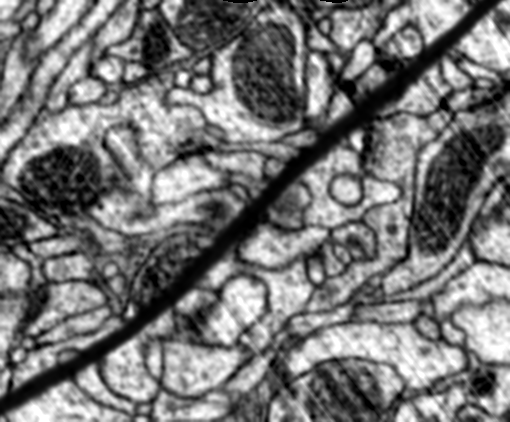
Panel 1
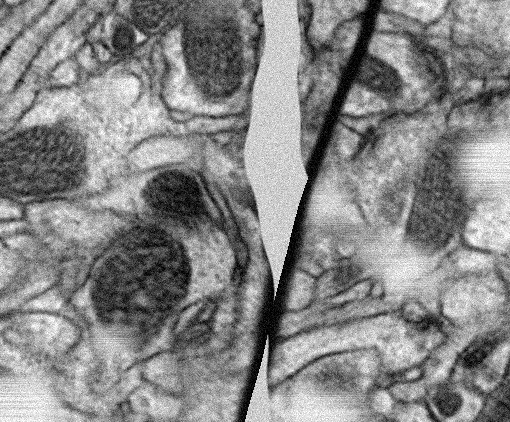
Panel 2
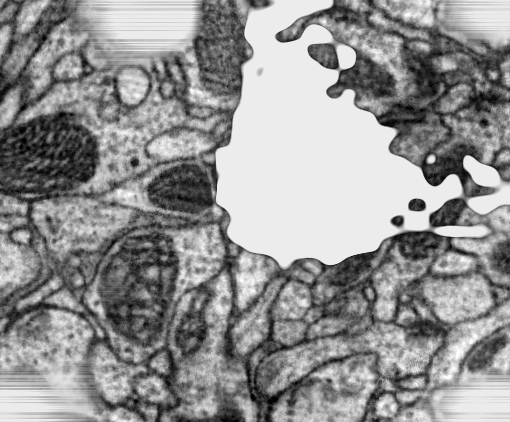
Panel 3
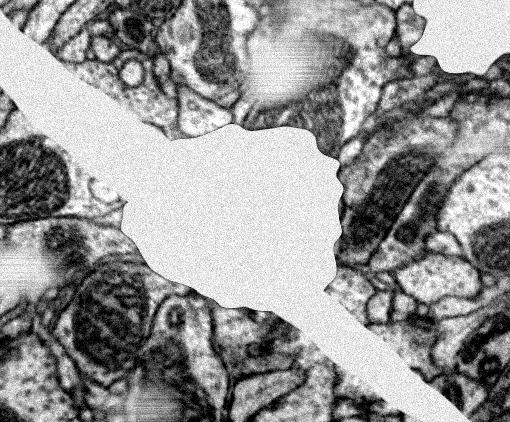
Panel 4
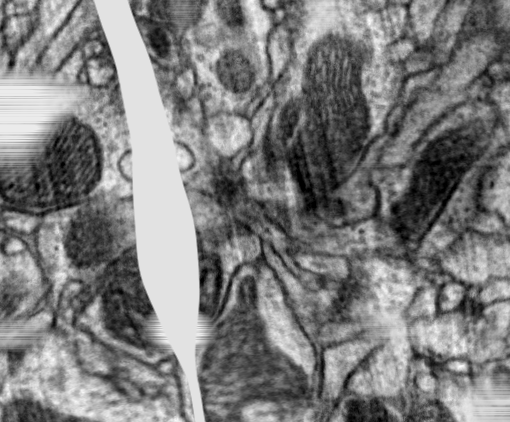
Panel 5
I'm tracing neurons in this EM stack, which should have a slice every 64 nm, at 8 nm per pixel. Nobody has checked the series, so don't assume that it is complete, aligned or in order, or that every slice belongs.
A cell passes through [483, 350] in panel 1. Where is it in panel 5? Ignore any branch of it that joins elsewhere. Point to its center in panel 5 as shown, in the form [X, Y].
[476, 259]

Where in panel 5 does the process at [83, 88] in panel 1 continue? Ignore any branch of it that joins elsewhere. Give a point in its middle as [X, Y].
[74, 65]

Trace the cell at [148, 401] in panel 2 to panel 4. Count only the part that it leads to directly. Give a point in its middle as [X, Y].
[99, 399]

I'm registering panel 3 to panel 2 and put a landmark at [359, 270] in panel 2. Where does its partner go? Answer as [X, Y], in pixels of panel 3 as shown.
[348, 277]

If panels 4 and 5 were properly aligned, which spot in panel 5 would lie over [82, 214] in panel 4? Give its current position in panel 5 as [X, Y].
[109, 198]

